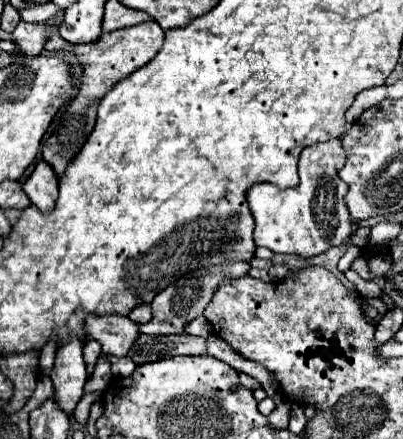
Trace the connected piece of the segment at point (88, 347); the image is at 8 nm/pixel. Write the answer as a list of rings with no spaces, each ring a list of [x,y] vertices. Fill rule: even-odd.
[[[85,342],[85,348],[83,348],[83,356],[85,356],[85,364],[87,364],[87,372],[93,374],[93,366],[97,362],[101,354],[101,344],[99,342]]]

